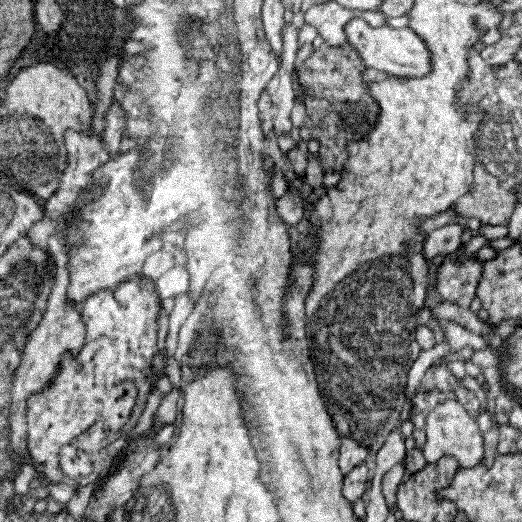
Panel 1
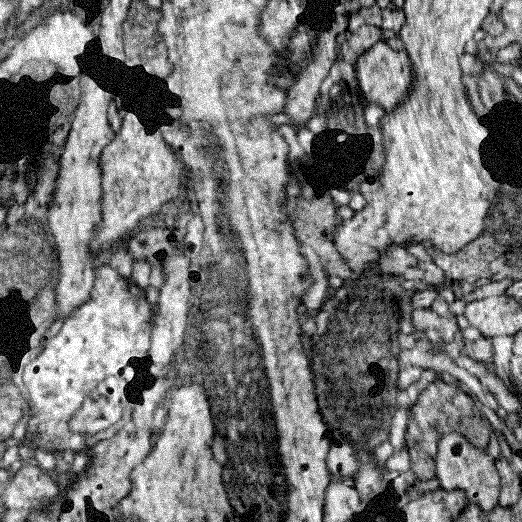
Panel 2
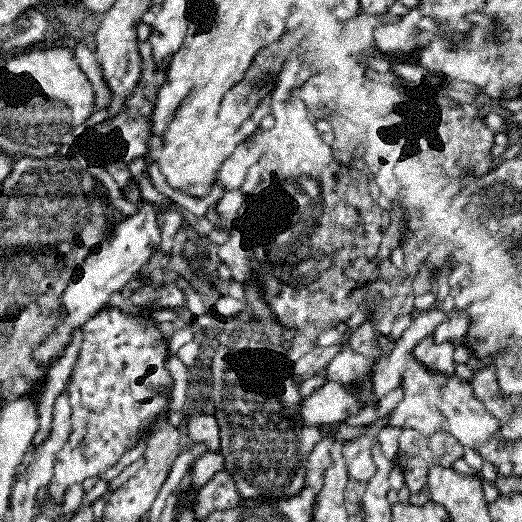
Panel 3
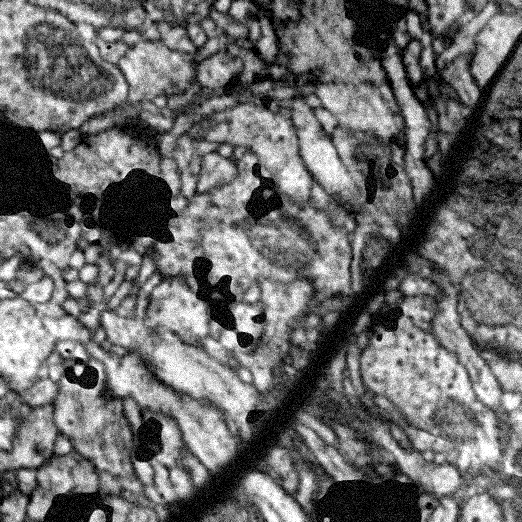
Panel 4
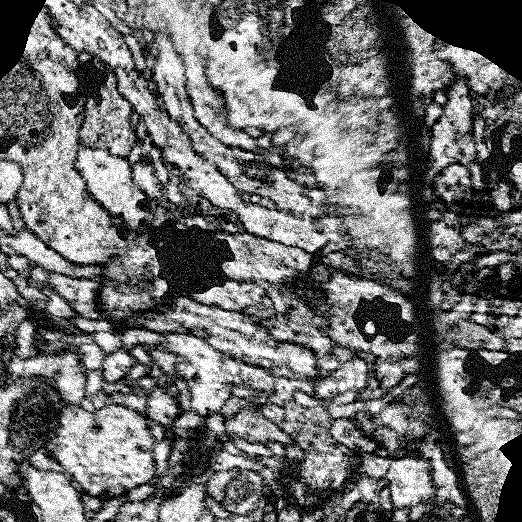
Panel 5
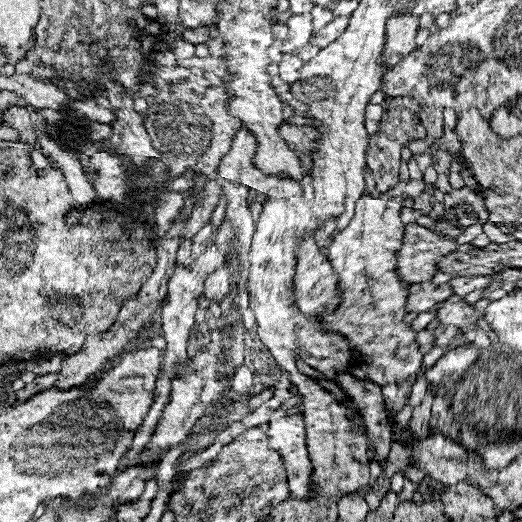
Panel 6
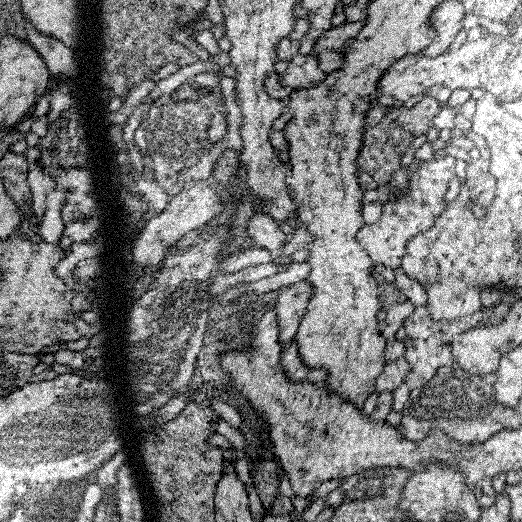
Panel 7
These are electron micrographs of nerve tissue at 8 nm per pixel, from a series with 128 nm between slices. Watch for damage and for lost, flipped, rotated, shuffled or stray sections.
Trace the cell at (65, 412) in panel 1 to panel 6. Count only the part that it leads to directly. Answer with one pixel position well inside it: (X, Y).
(61, 441)

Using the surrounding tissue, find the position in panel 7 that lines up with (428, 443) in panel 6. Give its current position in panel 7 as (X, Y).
(382, 439)

